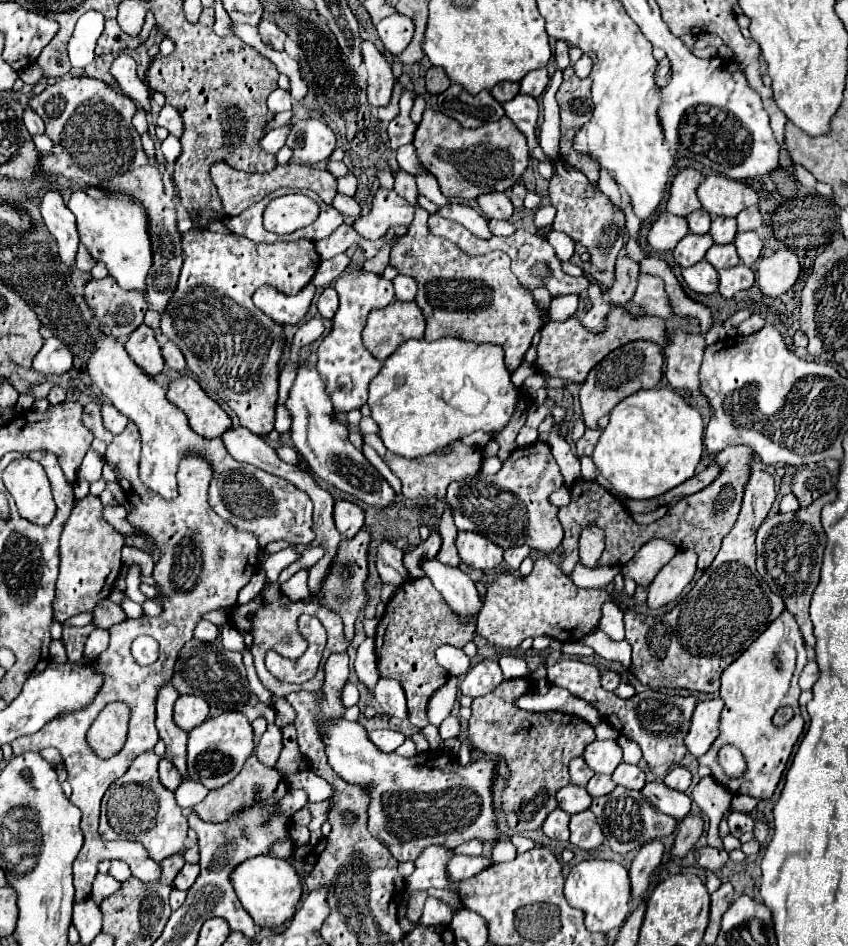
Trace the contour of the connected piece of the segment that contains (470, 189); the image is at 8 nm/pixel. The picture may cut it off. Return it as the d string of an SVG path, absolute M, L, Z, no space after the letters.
M427 108L417 126L413 144L419 162L437 178L439 188L447 198L473 200L487 192L505 192L523 176L529 164L527 138L507 116L499 122L467 130L443 112Z

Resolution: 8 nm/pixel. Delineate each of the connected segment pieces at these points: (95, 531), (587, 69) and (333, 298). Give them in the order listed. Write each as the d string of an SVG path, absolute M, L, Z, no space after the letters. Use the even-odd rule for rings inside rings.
M89 494L79 500L65 522L61 534L61 572L57 578L57 594L53 602L53 618L61 624L75 614L93 610L113 588L113 580L119 576L121 568L121 548L123 536L103 520L103 504L97 496ZM105 586L105 594L101 596Z
M583 54L583 56L573 65L573 69L579 78L586 78L590 75L592 66L592 60L589 58L589 56Z
M325 288L323 294L319 296L317 300L317 308L319 308L319 314L323 318L331 318L335 312L337 312L337 306L339 306L339 298L337 298L337 292L333 288Z

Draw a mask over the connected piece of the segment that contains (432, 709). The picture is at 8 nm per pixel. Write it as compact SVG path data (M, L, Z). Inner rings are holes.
M453 676L445 682L445 686L441 686L429 700L429 708L427 708L427 716L429 716L429 724L437 726L445 720L445 716L451 714L453 708L453 700L457 698L457 684L459 680Z

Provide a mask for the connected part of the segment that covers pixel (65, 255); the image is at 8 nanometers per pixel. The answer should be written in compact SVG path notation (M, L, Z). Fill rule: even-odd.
M47 192L41 200L41 214L45 228L55 236L59 258L69 266L75 268L75 254L79 246L79 234L75 228L75 216L65 206L59 192Z

